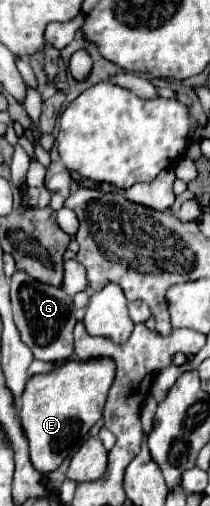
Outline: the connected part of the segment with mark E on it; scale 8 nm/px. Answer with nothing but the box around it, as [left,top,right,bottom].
[18,357,114,475]

